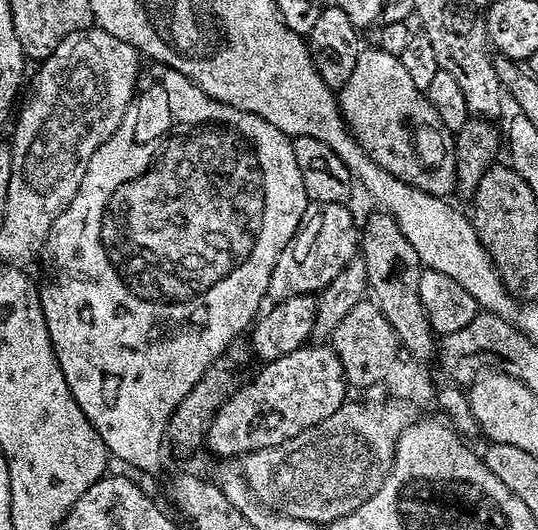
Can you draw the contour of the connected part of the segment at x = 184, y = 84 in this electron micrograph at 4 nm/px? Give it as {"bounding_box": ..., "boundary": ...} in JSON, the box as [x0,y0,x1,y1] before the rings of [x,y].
{"bounding_box":[38,66,308,474],"boundary":[[[154,66],[151,69],[150,81],[141,85],[112,138],[108,138],[108,142],[104,142],[104,146],[92,154],[80,182],[80,190],[76,190],[76,198],[72,198],[56,222],[52,222],[46,246],[40,253],[42,280],[40,279],[38,297],[54,353],[68,382],[68,390],[72,390],[72,398],[76,398],[88,422],[92,422],[96,434],[100,434],[107,453],[113,459],[115,456],[116,459],[131,464],[138,472],[154,474],[162,464],[162,444],[164,448],[167,439],[166,427],[170,424],[176,406],[180,406],[180,402],[184,402],[184,394],[188,394],[188,390],[200,382],[204,370],[208,370],[208,366],[225,353],[222,351],[242,331],[245,333],[253,325],[263,307],[262,300],[267,299],[272,266],[276,266],[276,258],[280,258],[284,246],[288,246],[298,232],[308,201],[304,178],[300,178],[300,166],[296,166],[291,137],[285,136],[276,130],[276,126],[264,122],[264,118],[256,114],[213,100],[207,92],[200,90],[187,76],[174,68]]]}

